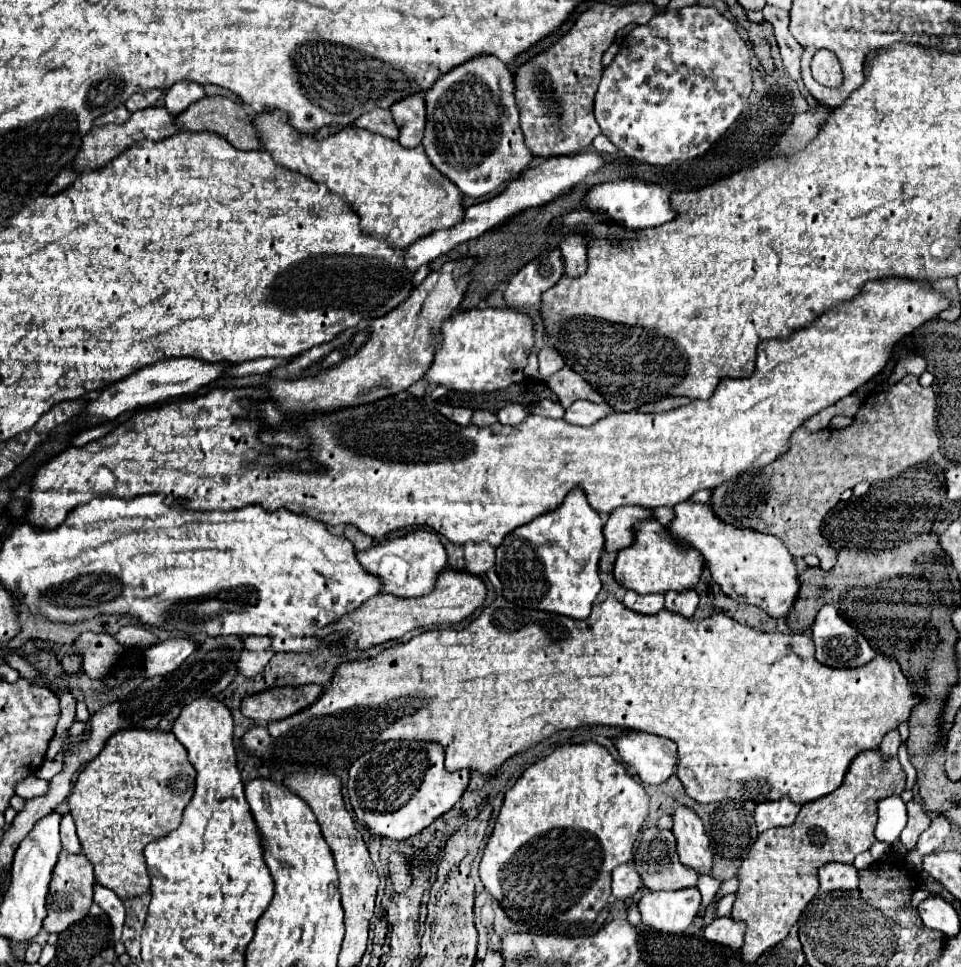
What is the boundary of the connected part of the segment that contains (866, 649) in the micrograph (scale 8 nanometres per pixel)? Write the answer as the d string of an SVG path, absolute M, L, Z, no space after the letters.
M823 605L811 627L817 661L829 667L861 667L875 657L869 641L833 605Z

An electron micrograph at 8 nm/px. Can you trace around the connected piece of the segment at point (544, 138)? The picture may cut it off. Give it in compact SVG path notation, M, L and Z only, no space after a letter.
M593 1L589 9L579 13L567 35L515 69L515 103L521 115L525 145L535 157L577 155L591 147L593 139L601 133L593 117L593 97L603 73L601 57L615 41L619 29L629 23L647 23L657 13L659 9L653 1L623 5Z

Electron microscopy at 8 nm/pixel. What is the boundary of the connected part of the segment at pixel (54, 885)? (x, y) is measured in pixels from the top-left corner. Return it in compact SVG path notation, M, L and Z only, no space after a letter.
M61 851L49 885L49 913L43 921L43 927L49 933L61 933L75 921L83 919L89 913L89 907L93 903L93 883L95 883L95 875L89 859L83 853L71 855L67 851Z

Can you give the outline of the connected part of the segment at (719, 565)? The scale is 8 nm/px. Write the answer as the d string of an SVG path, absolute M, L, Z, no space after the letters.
M691 499L677 503L673 507L673 519L667 529L679 543L701 551L711 577L721 585L723 593L739 603L757 605L765 609L771 617L785 617L793 601L797 599L799 581L795 561L777 537L763 535L755 529L741 529L731 523L721 521L709 503L695 503Z

